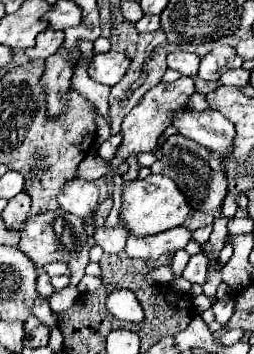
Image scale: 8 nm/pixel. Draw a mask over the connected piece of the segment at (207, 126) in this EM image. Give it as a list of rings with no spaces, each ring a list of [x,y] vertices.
[[[177,110],[173,114],[173,126],[185,138],[195,140],[201,146],[219,152],[221,156],[229,152],[235,136],[233,124],[217,110],[205,110],[205,112]]]

